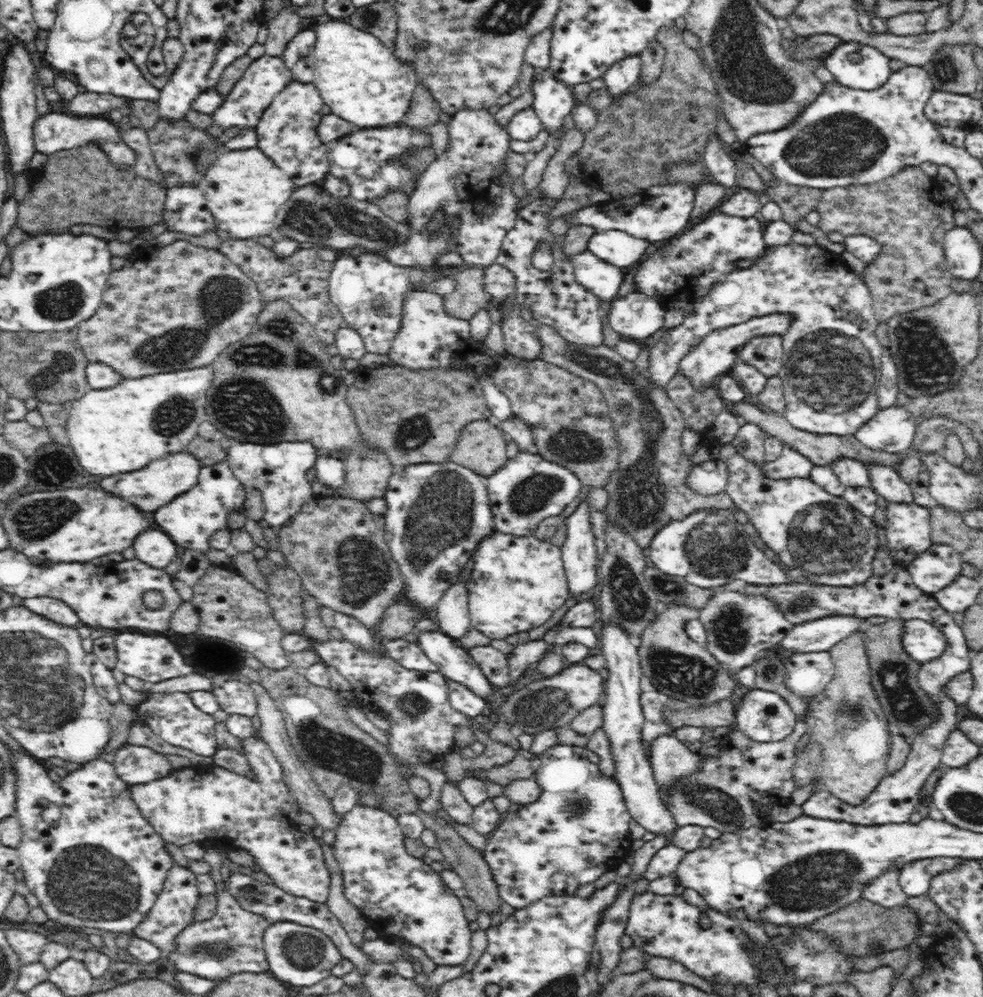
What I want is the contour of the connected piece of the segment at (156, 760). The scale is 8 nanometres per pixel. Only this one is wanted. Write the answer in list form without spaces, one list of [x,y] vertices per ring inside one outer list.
[[[127,742],[115,750],[112,763],[118,777],[128,786],[164,778],[174,770],[166,755]]]

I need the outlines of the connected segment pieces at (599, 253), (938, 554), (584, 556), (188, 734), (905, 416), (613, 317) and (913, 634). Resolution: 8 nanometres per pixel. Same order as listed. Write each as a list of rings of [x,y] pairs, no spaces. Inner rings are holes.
[[[609,230],[595,232],[588,240],[587,249],[608,264],[618,268],[636,264],[647,252],[649,241],[630,236],[627,232]]]
[[[932,543],[905,570],[918,589],[934,594],[950,587],[962,576],[963,563],[964,558],[954,548]]]
[[[588,498],[582,501],[565,520],[566,542],[561,547],[568,589],[572,596],[589,593],[599,588],[597,569],[600,556],[591,528]]]
[[[142,691],[144,699],[140,704],[134,706],[138,721],[141,724],[149,726],[154,734],[157,734],[162,740],[180,746],[200,754],[200,756],[213,756],[217,750],[215,726],[217,721],[206,712],[202,712],[193,703],[188,693],[160,693]]]
[[[902,406],[879,409],[876,416],[867,420],[855,437],[864,446],[889,453],[903,453],[914,442],[919,417]]]
[[[635,290],[612,300],[608,322],[621,338],[644,340],[658,337],[664,327],[664,311],[665,308],[655,297]]]
[[[910,619],[903,622],[903,649],[922,664],[936,660],[947,648],[945,634],[928,621]]]

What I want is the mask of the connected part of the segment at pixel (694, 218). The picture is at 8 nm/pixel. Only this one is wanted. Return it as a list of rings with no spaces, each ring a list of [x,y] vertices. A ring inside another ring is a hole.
[[[711,182],[700,186],[698,190],[695,190],[695,194],[696,197],[693,210],[690,214],[690,220],[686,224],[686,228],[677,235],[689,231],[695,224],[705,220],[706,216],[713,214],[718,206],[722,204],[722,199],[726,196],[726,188],[720,184]]]

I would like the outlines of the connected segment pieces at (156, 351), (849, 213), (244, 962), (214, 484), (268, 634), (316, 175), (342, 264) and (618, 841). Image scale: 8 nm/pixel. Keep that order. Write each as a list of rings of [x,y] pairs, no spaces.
[[[177,240],[154,250],[146,258],[126,261],[121,269],[111,270],[100,306],[75,330],[87,362],[106,363],[122,378],[139,379],[146,375],[210,366],[224,347],[237,342],[240,336],[252,334],[264,305],[257,284],[220,250]]]
[[[904,167],[902,171],[882,183],[865,186],[836,187],[822,191],[822,198],[815,208],[820,217],[817,224],[825,233],[840,232],[844,236],[864,235],[881,244],[880,254],[870,261],[864,268],[863,276],[866,286],[869,288],[873,311],[876,320],[887,322],[889,318],[900,313],[912,312],[920,307],[936,304],[950,294],[952,274],[948,272],[944,252],[945,232],[954,226],[953,208],[948,207],[936,178],[927,176],[920,167]]]
[[[208,848],[203,858],[210,865],[210,876],[216,886],[214,893],[217,898],[216,914],[208,920],[193,921],[192,924],[188,924],[173,941],[174,954],[167,955],[176,964],[178,970],[214,981],[230,979],[232,975],[241,972],[269,973],[263,934],[271,922],[259,914],[244,909],[228,891],[228,885],[224,885],[220,873],[223,872],[222,862],[226,858],[225,851],[222,848]]]
[[[223,460],[213,466],[202,467],[199,472],[198,484],[194,488],[183,492],[176,496],[172,502],[161,506],[156,509],[156,514],[153,514],[153,518],[156,518],[156,522],[162,526],[162,531],[182,550],[186,548],[192,548],[193,551],[202,552],[207,554],[206,550],[210,548],[208,546],[208,538],[216,532],[216,530],[222,530],[226,528],[226,516],[228,512],[232,510],[238,510],[244,499],[246,498],[247,488],[235,477],[235,473],[231,471],[231,465],[227,460]]]
[[[214,565],[206,570],[206,574],[200,577],[195,585],[194,596],[189,602],[198,609],[201,622],[196,634],[235,644],[240,650],[257,658],[264,667],[272,670],[283,671],[293,666],[288,652],[284,652],[281,645],[282,637],[287,633],[275,619],[264,591],[256,589],[231,568]]]
[[[292,80],[271,102],[255,127],[257,147],[284,171],[298,187],[319,184],[329,174],[328,145],[319,139],[322,116],[322,98],[314,84]]]
[[[362,254],[358,258],[352,256],[340,256],[338,260],[334,260],[333,268],[329,278],[329,295],[332,302],[342,313],[344,323],[348,328],[354,330],[362,337],[367,352],[374,354],[388,354],[392,341],[396,338],[403,323],[403,298],[408,291],[424,291],[412,287],[412,284],[430,284],[430,282],[440,278],[442,272],[433,270],[423,270],[413,267],[396,266],[390,261],[386,262],[386,258],[382,260],[380,254]]]
[[[556,745],[543,753],[537,755],[540,760],[540,766],[533,772],[533,779],[539,784],[541,793],[538,800],[527,805],[521,805],[520,809],[514,813],[506,812],[498,826],[492,832],[492,836],[488,838],[485,849],[482,850],[483,859],[491,868],[493,879],[499,886],[499,897],[506,904],[510,904],[515,909],[526,908],[529,904],[540,900],[546,896],[574,896],[576,890],[584,884],[593,883],[598,880],[602,874],[608,871],[616,871],[617,866],[622,864],[632,849],[632,833],[629,831],[631,815],[628,813],[626,803],[621,791],[620,785],[616,779],[608,778],[608,776],[600,773],[598,765],[590,762],[586,757],[586,747],[572,745]]]

